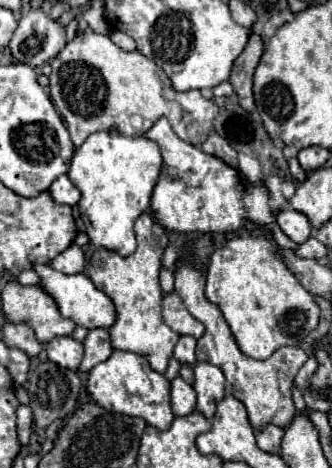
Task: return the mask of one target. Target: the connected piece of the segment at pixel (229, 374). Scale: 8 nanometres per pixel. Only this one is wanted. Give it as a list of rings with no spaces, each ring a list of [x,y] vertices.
[[[184,264],[178,268],[176,284],[174,284],[176,294],[184,300],[188,312],[196,320],[200,320],[206,328],[204,336],[198,340],[198,346],[196,346],[196,360],[210,362],[224,372],[226,384],[228,384],[228,394],[232,394],[244,402],[244,406],[248,410],[248,420],[254,430],[264,430],[264,426],[268,426],[268,424],[274,424],[280,428],[288,426],[288,422],[294,418],[294,412],[296,412],[294,402],[292,402],[294,378],[296,378],[300,366],[308,360],[308,354],[296,346],[284,346],[284,348],[276,350],[268,360],[248,358],[244,352],[240,352],[220,308],[206,300],[204,278],[206,278],[206,272],[202,268]]]

